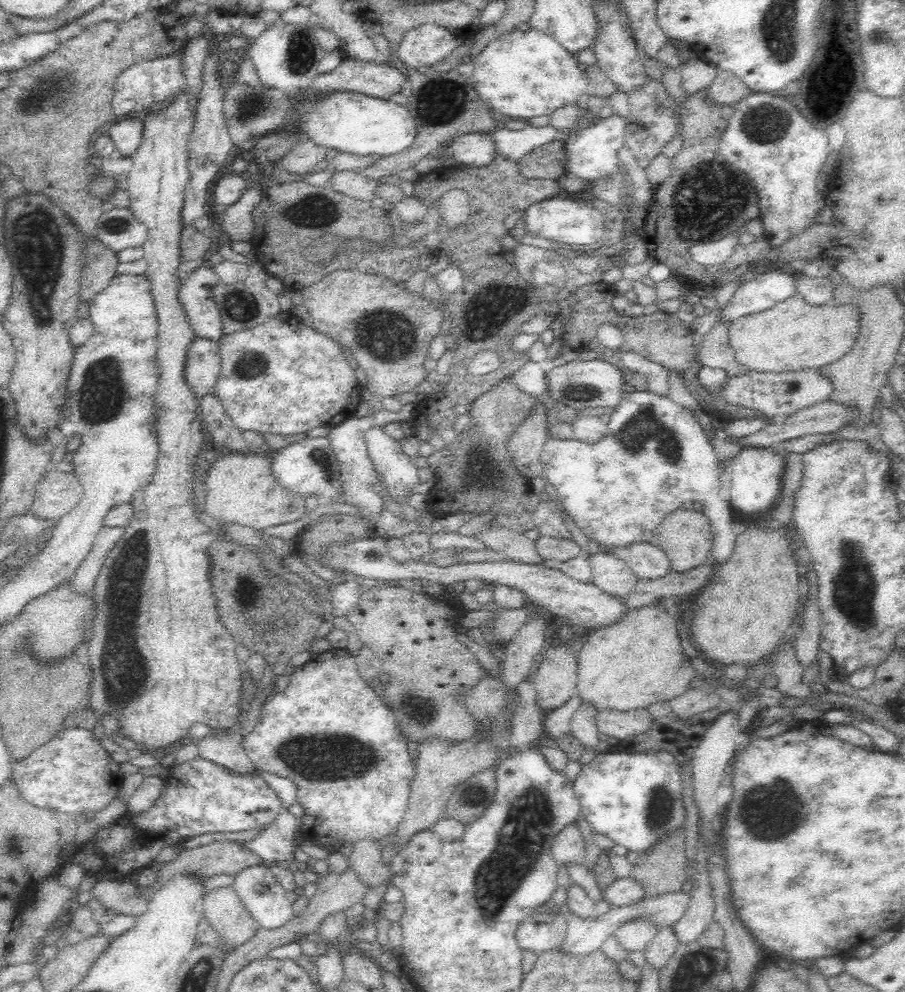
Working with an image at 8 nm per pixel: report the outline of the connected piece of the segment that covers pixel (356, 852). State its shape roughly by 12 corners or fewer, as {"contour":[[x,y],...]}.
{"contour":[[358,840],[349,867],[368,890],[389,882],[381,847]]}

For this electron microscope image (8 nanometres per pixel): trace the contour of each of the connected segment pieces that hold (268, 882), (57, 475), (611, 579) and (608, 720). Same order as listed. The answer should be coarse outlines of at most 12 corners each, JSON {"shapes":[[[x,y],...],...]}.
{"shapes":[[[252,865],[232,886],[259,928],[294,918],[269,867]],[[71,472],[37,483],[29,511],[42,519],[68,514],[84,487]],[[594,548],[591,582],[624,598],[639,578],[616,555]],[[646,708],[598,711],[596,726],[609,741],[644,734],[652,726]]]}

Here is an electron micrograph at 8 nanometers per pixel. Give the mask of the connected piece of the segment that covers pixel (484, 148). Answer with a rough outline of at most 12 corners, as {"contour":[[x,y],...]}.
{"contour":[[491,134],[459,135],[446,147],[459,166],[492,162]]}

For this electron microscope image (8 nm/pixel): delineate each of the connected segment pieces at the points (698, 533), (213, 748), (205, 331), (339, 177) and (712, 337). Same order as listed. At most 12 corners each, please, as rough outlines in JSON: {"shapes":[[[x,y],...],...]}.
{"shapes":[[[674,510],[648,542],[671,572],[711,561],[714,532],[704,513]],[[240,721],[224,737],[199,740],[202,760],[230,774],[256,770],[242,749]],[[198,266],[177,290],[195,335],[216,341],[223,330],[212,267]],[[336,171],[331,190],[370,202],[378,180],[358,171]],[[728,324],[701,339],[699,362],[728,377],[747,372],[729,345]]]}

